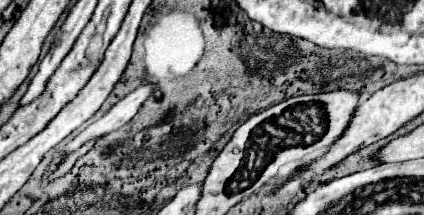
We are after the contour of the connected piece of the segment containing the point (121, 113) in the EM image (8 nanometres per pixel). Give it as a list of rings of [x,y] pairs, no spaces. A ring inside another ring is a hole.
[[[146,84],[142,88],[136,88],[132,94],[128,94],[126,98],[122,98],[118,104],[114,104],[100,120],[96,120],[94,124],[90,124],[84,132],[80,132],[74,140],[70,140],[66,146],[64,146],[64,154],[72,154],[76,152],[80,146],[84,146],[90,138],[96,140],[96,138],[102,138],[118,128],[122,128],[126,122],[132,120],[132,116],[138,112],[138,108],[142,106],[142,102],[152,94],[160,94],[152,84]]]

